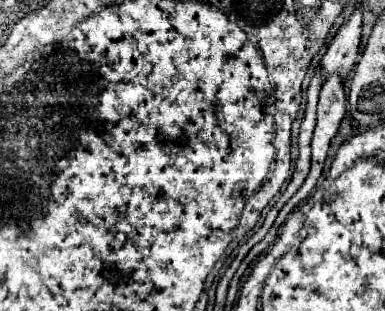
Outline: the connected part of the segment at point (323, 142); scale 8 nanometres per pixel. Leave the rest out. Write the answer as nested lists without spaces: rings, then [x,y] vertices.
[[[330,77],[324,83],[324,87],[320,91],[320,101],[318,101],[318,123],[316,123],[316,131],[314,131],[314,139],[312,139],[312,169],[308,173],[308,179],[300,187],[300,191],[280,211],[272,231],[276,231],[284,223],[286,215],[302,199],[306,199],[308,193],[316,187],[316,183],[318,183],[318,179],[322,175],[322,169],[324,169],[324,161],[328,157],[330,141],[334,139],[344,115],[346,115],[346,93],[344,93],[344,87],[342,87],[338,77]]]

